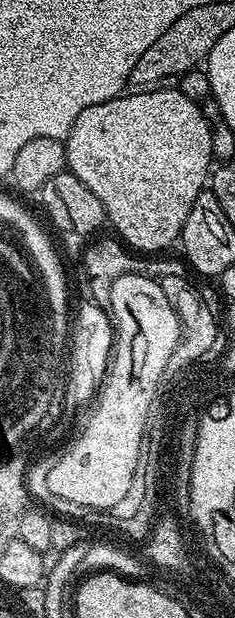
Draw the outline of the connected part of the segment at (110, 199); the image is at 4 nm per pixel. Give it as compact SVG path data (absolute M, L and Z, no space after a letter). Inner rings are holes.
M163 88L127 92L108 102L93 104L93 108L85 108L65 139L66 169L77 176L77 180L97 196L97 200L101 200L109 226L135 252L163 252L166 246L174 242L176 245L193 208L193 200L197 200L199 193L208 185L213 170L211 126L203 115L202 105L183 96L178 88L159 89Z

